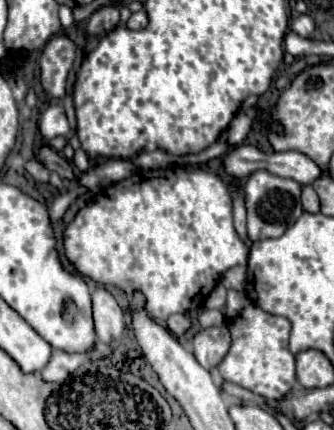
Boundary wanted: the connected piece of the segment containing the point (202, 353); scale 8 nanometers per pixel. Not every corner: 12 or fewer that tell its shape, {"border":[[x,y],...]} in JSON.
{"border":[[228,327],[202,329],[194,357],[214,369],[230,349]]}

